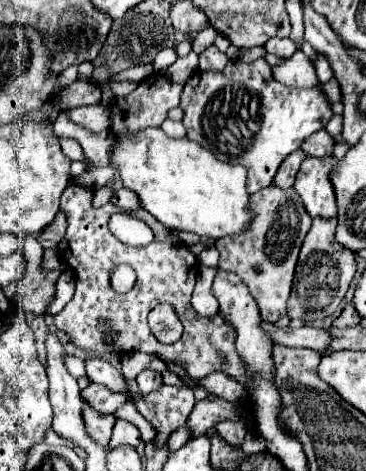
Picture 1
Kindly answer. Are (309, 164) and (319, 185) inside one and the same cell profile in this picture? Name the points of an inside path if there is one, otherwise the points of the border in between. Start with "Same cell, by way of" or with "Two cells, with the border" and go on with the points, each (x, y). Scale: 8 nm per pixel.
Same cell, by way of (323, 180)

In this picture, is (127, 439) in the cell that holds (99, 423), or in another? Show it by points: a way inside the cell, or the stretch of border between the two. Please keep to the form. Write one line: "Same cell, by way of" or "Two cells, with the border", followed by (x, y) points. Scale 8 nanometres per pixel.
Two cells, with the border (107, 448), (109, 442), (111, 441), (112, 430), (115, 427), (116, 419)

